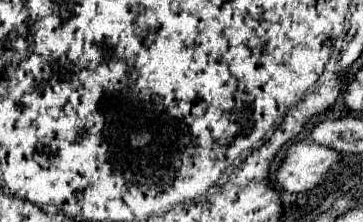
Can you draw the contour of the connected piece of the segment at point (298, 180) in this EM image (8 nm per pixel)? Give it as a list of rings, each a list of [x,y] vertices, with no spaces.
[[[299,142],[287,148],[285,158],[275,174],[275,186],[285,192],[307,192],[339,162],[339,154],[331,148]]]

